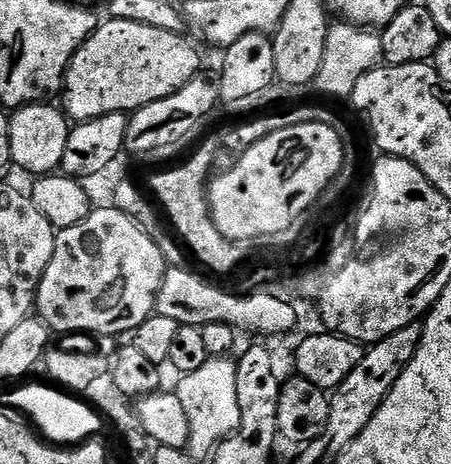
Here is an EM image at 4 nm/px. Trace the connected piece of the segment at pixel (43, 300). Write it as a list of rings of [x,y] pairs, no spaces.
[[[117,207],[94,209],[85,219],[77,222],[77,226],[64,228],[56,235],[53,258],[39,283],[39,293],[35,295],[35,308],[37,309],[38,319],[46,322],[47,327],[55,334],[59,334],[59,332],[92,332],[93,335],[99,336],[98,338],[119,338],[122,332],[134,333],[135,328],[141,326],[141,322],[145,322],[145,318],[149,318],[155,312],[155,303],[159,297],[161,284],[168,267],[167,259],[161,254],[157,242],[153,242],[153,238],[149,238],[146,230],[133,218],[129,218],[129,214],[125,214]]]

